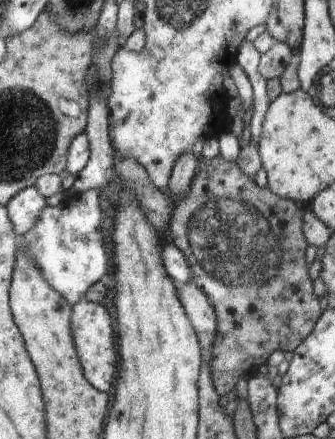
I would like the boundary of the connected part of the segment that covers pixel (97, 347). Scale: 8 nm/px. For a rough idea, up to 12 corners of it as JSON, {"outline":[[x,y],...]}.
{"outline":[[86,299],[71,325],[86,379],[106,393],[116,373],[108,311]]}

